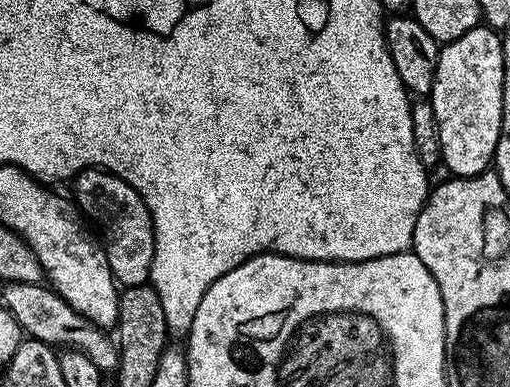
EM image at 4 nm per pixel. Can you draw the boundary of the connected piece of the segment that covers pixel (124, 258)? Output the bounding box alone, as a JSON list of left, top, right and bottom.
[73,169,155,287]

